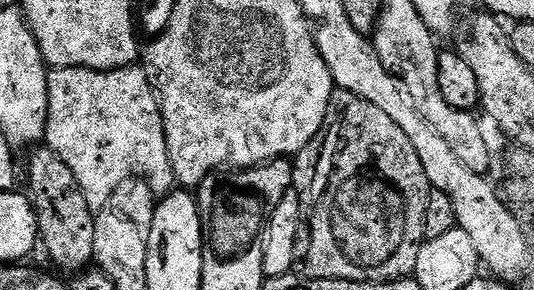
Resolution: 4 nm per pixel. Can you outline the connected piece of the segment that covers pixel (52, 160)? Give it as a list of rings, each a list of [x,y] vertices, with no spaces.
[[[47,145],[37,146],[28,161],[28,190],[39,219],[40,243],[51,259],[73,273],[85,270],[94,259],[95,212],[86,202],[81,185],[61,157]]]

